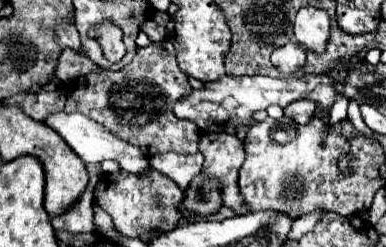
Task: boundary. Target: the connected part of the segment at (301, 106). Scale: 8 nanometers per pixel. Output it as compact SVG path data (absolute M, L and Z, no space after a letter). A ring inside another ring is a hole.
M296 100L284 108L284 116L292 118L298 124L306 124L314 116L316 106L318 104L314 100Z

